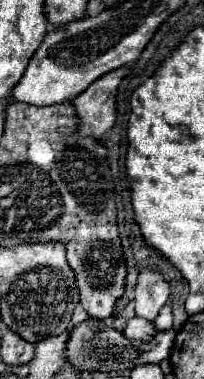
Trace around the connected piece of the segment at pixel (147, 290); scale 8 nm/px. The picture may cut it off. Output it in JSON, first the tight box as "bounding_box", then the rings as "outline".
{"bounding_box":[136,270,168,322],"outline":[[[142,270],[136,284],[136,316],[154,322],[160,308],[168,302],[168,282],[152,270]]]}

